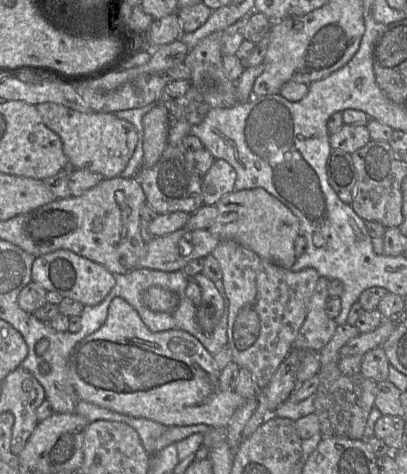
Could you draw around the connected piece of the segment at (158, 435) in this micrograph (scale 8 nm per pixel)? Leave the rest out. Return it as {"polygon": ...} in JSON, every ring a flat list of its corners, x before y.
{"polygon":[[124,417,124,422,136,430,144,448,151,456,192,434,205,434,212,428,207,424,165,426,147,418,132,420]]}

